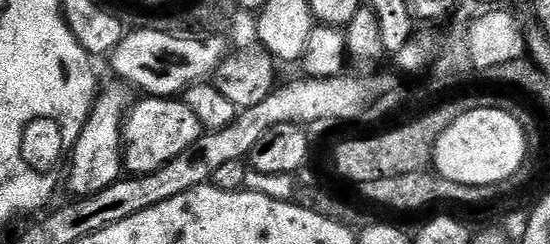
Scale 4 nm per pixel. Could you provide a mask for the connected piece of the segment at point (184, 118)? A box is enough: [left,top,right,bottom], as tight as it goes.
[123,97,202,175]

